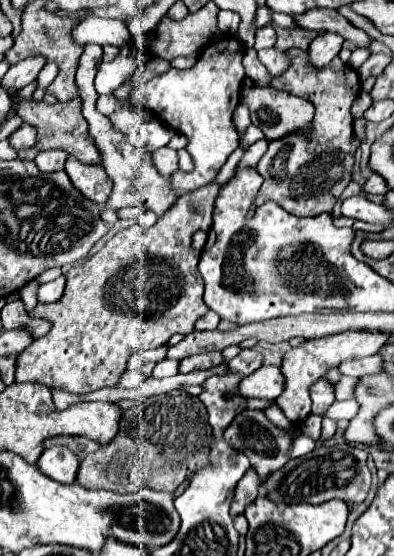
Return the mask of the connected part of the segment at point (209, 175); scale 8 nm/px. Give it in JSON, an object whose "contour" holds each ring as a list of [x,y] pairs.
{"contour":[[[224,36],[222,40],[214,40],[208,48],[202,50],[198,62],[188,70],[170,68],[166,74],[160,74],[146,84],[134,86],[130,98],[134,104],[150,108],[158,118],[170,124],[176,132],[184,134],[188,144],[186,152],[192,156],[194,170],[182,172],[176,170],[170,174],[168,186],[174,196],[182,196],[192,192],[204,184],[210,184],[220,168],[226,164],[228,156],[238,148],[240,136],[232,124],[232,112],[240,102],[240,88],[244,80],[244,66],[242,66],[244,46],[234,36]]]}

